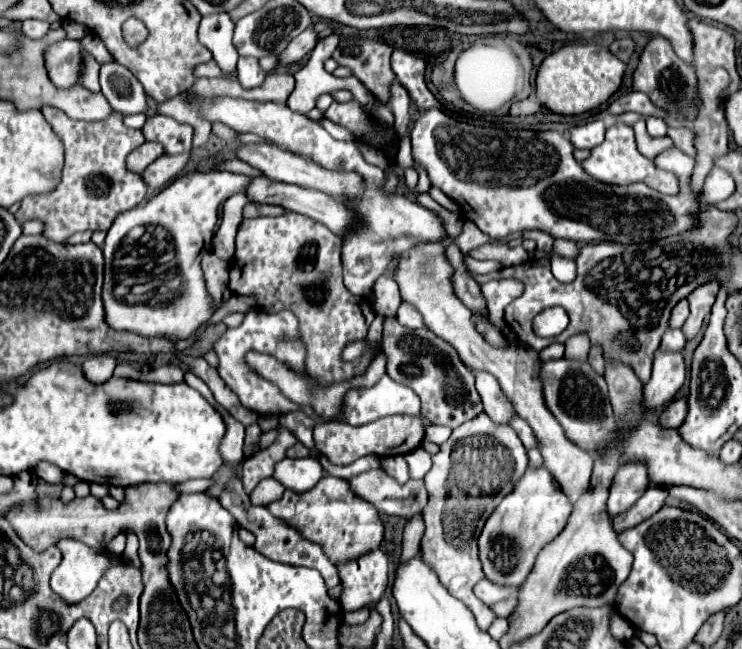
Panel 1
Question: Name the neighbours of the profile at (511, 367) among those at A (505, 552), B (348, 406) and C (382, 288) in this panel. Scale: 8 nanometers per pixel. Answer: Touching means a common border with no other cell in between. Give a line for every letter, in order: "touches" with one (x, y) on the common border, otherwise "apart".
A: touches (558, 484)
B: apart
C: touches (396, 280)

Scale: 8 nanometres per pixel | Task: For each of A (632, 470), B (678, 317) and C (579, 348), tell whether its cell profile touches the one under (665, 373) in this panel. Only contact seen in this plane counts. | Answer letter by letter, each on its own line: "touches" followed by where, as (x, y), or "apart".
A: apart
B: apart
C: apart

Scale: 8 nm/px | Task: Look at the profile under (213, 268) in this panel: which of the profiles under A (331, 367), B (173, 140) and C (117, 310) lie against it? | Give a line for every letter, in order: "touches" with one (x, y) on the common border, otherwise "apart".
A: touches (228, 274)
B: apart
C: touches (204, 280)

